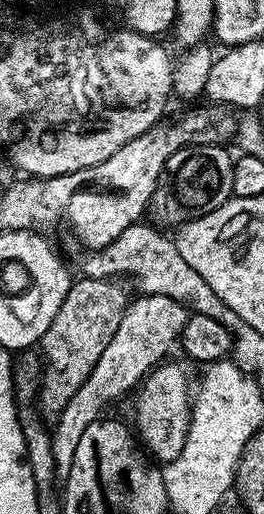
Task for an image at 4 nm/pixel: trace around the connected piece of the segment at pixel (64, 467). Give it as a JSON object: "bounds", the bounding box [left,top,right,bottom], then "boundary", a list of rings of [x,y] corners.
{"bounds":[51,294,190,481],"boundary":[[[138,294],[130,302],[129,308],[123,313],[123,321],[119,321],[119,329],[115,329],[115,337],[111,337],[111,342],[107,349],[103,349],[99,361],[95,361],[95,369],[91,369],[87,381],[79,385],[75,397],[71,397],[61,414],[56,416],[54,423],[57,424],[52,424],[51,451],[55,453],[55,473],[58,480],[64,481],[71,473],[75,448],[83,438],[83,432],[94,421],[102,418],[108,412],[105,410],[116,399],[123,398],[129,390],[130,394],[141,380],[168,356],[165,354],[180,340],[183,325],[189,320],[189,316],[190,312],[185,304],[171,297]]]}

